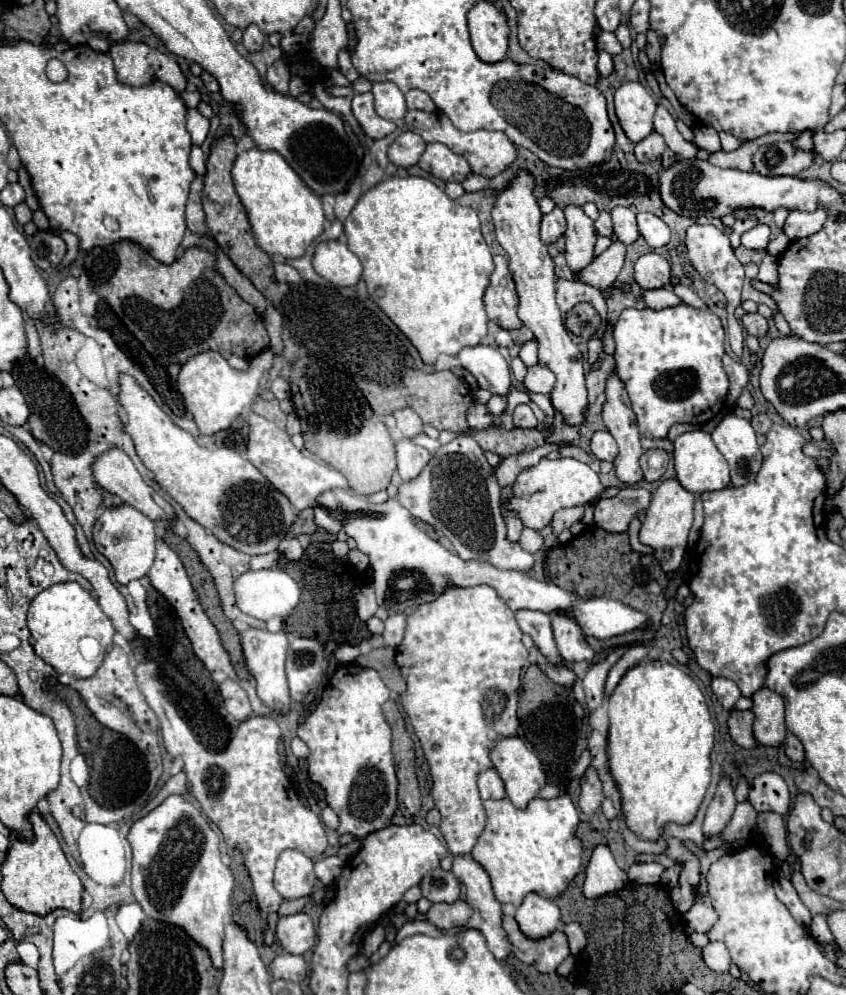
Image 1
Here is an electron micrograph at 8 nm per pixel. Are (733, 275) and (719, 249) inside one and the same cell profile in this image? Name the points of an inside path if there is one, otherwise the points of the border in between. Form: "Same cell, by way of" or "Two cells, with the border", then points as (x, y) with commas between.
Same cell, by way of (733, 260)

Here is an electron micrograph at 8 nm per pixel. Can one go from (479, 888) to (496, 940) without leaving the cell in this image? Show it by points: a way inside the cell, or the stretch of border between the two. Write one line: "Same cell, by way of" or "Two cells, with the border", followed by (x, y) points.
Same cell, by way of (491, 913)

